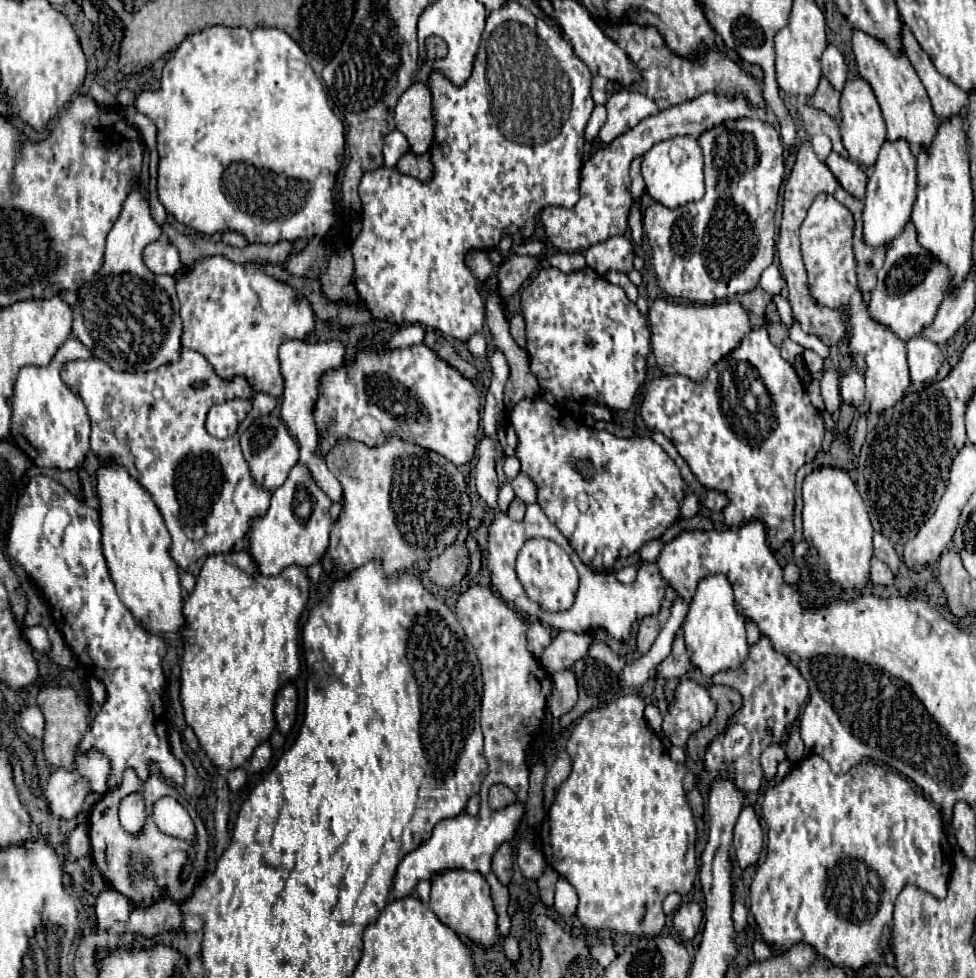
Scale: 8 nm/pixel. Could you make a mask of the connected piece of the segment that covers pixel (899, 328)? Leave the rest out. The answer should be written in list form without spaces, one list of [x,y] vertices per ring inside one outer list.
[[[913,223],[905,225],[905,231],[891,243],[885,263],[877,275],[877,287],[871,291],[869,315],[875,323],[893,331],[901,341],[921,333],[921,327],[927,327],[937,307],[941,305],[947,291],[949,271],[941,267],[919,243],[913,231]]]

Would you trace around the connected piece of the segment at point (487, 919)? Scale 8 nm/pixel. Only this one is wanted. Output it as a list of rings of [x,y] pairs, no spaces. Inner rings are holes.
[[[445,871],[431,881],[431,911],[455,933],[465,935],[479,949],[489,949],[497,943],[497,911],[491,899],[491,887],[481,873]]]

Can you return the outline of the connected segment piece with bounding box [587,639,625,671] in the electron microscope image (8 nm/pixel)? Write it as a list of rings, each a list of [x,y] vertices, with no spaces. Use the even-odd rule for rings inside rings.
[[[593,639],[593,643],[589,645],[587,655],[589,655],[589,657],[593,657],[593,659],[599,659],[599,661],[601,661],[601,663],[605,663],[607,667],[611,667],[613,671],[621,671],[621,667],[625,665],[625,659],[617,657],[617,655],[609,649],[609,645],[607,645],[607,643],[597,641],[597,639]]]

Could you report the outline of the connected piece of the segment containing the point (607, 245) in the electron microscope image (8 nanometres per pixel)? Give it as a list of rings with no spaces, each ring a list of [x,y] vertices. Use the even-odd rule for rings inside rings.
[[[609,237],[607,241],[591,245],[585,253],[587,265],[595,269],[599,275],[605,275],[607,271],[631,271],[633,257],[633,245],[625,237]]]

